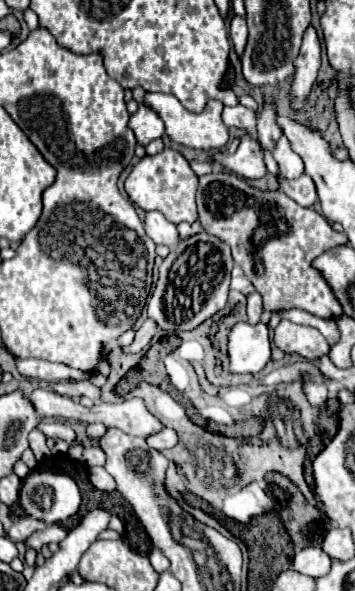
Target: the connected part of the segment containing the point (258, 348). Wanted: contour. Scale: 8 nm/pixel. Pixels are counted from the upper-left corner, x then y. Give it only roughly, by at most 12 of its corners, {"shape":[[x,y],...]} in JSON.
{"shape":[[264,322],[228,336],[230,372],[256,374],[270,360]]}

